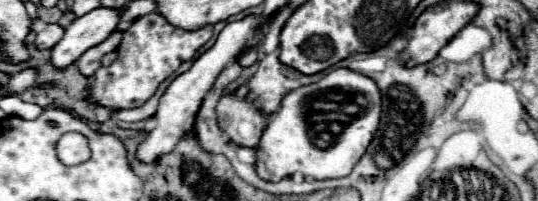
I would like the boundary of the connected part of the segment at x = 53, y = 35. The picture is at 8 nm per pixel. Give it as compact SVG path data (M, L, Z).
M47 24L47 26L37 34L35 44L37 44L39 48L53 48L53 46L61 40L63 32L65 32L65 30L63 30L59 24Z

